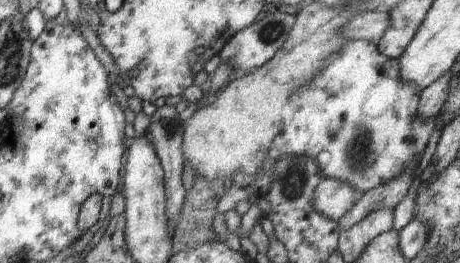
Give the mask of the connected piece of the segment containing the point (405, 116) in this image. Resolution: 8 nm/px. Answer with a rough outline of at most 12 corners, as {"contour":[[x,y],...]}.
{"contour":[[355,39],[289,96],[248,185],[283,154],[365,194],[435,128],[397,59]]}

